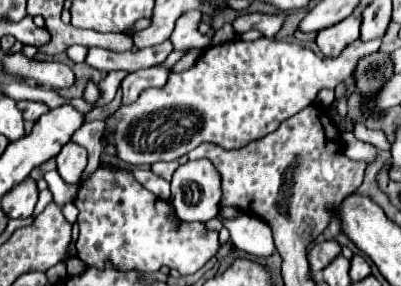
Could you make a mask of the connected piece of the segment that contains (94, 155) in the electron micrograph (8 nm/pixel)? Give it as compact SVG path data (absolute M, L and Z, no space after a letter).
M90 121L78 129L78 145L86 147L86 151L90 155L88 163L100 165L100 153L104 151L100 145L102 135L106 135L106 123L104 121Z

